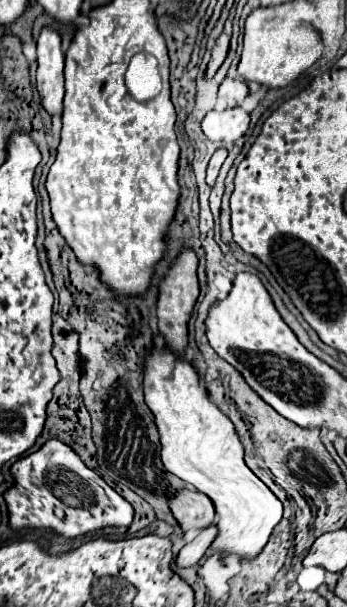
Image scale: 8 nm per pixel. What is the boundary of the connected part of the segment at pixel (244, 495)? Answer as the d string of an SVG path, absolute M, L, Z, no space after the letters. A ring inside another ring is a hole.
M151 346L143 370L145 404L155 416L163 466L207 494L215 506L219 536L213 548L225 554L255 558L279 524L283 504L243 462L243 444L231 420L211 402L195 366L173 354L169 346Z

